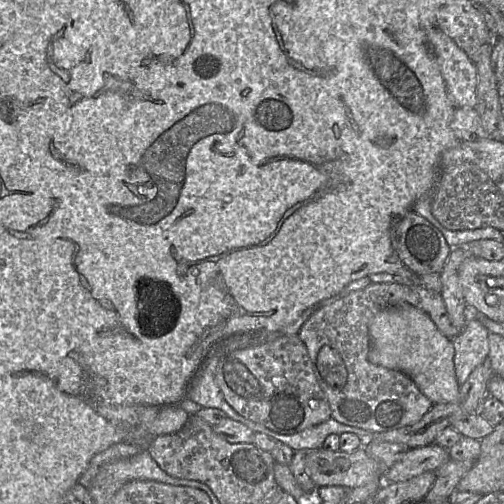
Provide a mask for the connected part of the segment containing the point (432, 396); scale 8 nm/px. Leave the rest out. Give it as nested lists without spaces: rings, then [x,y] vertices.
[[[401,303],[378,312],[370,321],[368,328],[371,340],[368,352],[369,362],[405,373],[433,404],[454,403],[458,401],[460,384],[455,374],[455,350],[453,344],[449,338],[437,329],[427,313],[411,304]]]

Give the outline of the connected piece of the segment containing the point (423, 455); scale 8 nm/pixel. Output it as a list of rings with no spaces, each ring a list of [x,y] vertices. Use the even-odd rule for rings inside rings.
[[[437,443],[405,451],[384,475],[384,483],[407,481],[427,471],[436,471],[449,458],[448,450]]]

